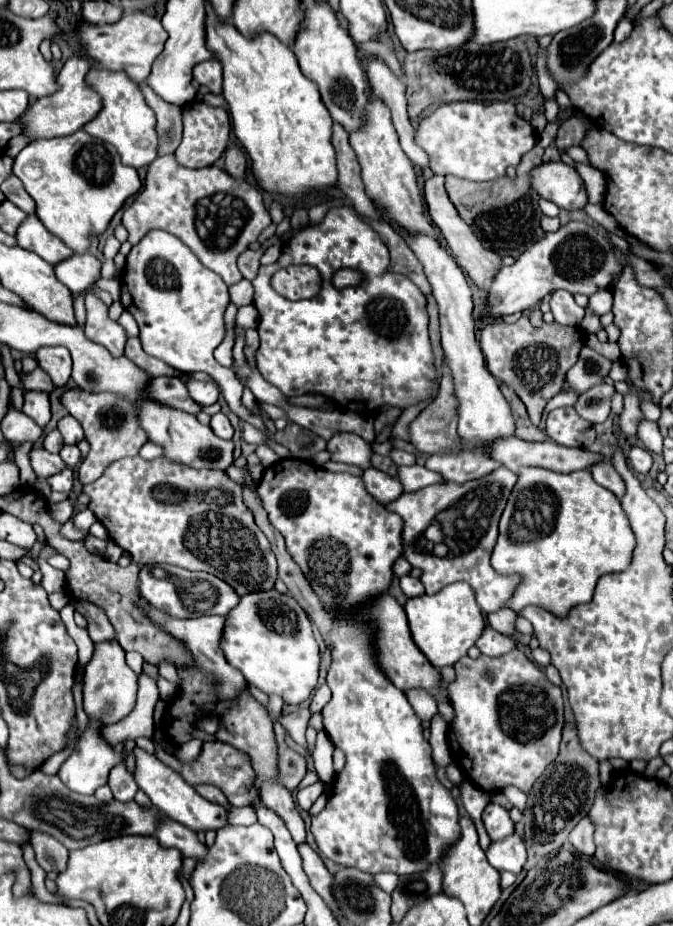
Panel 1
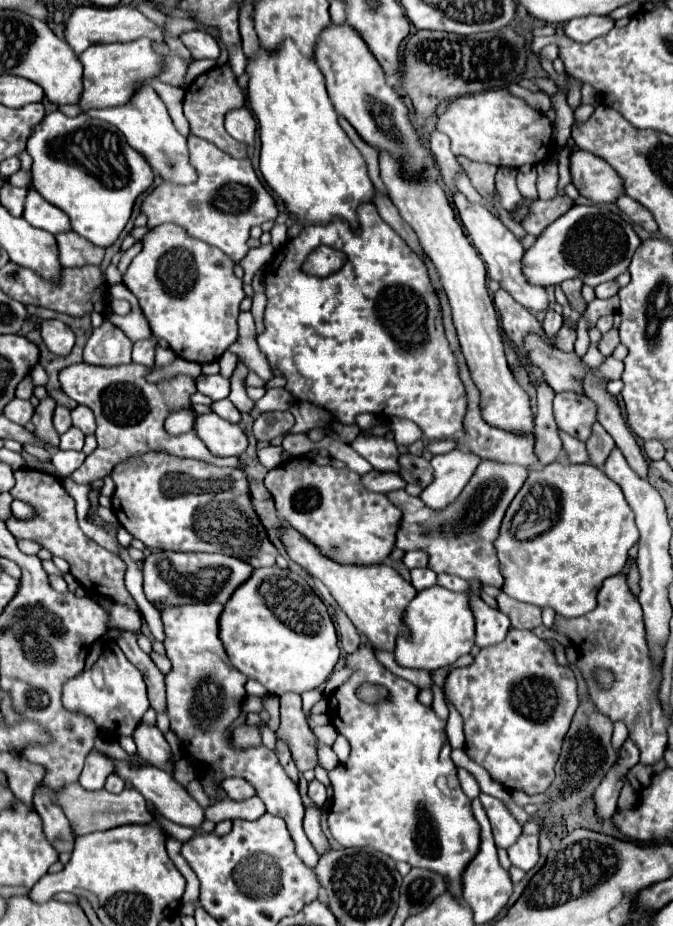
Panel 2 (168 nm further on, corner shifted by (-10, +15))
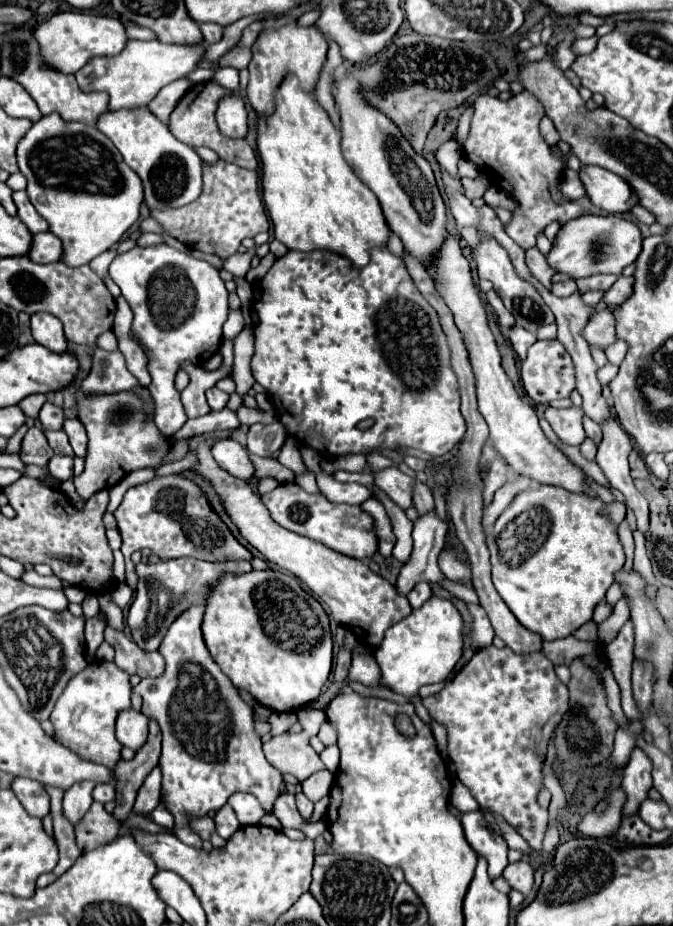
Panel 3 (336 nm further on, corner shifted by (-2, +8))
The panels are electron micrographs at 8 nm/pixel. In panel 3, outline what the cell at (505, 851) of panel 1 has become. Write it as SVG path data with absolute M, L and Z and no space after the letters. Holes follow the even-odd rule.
M520 859L516 863L510 863L506 869L504 869L504 879L510 883L510 887L522 891L524 895L532 889L532 883L534 883L534 877L532 877L534 869L532 865L526 861L526 859Z

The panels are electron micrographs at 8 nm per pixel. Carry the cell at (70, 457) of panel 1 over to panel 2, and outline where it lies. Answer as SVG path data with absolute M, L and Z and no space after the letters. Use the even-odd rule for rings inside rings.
M74 426L60 436L60 448L64 450L82 450L82 446L84 446L84 434Z

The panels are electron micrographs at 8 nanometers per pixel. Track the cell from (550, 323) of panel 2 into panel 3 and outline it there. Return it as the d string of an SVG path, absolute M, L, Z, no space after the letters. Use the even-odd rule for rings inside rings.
M546 339L536 341L528 349L528 357L524 363L520 363L520 377L526 395L534 403L550 403L554 399L564 399L574 389L574 371L572 371L572 357L568 351L564 351L562 343L558 339Z

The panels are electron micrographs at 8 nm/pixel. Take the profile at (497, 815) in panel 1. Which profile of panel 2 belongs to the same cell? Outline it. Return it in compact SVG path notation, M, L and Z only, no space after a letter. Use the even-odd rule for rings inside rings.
M480 794L480 802L482 802L486 816L490 820L496 846L508 850L522 834L522 826L514 820L514 816L508 812L508 808L498 798L492 798L488 794Z

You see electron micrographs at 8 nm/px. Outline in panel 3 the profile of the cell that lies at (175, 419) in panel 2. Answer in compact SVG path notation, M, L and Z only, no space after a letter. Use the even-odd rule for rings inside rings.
M166 243L152 247L134 247L124 255L118 255L110 265L110 277L120 287L122 297L128 301L134 321L132 331L140 337L140 343L148 349L152 383L148 393L154 401L156 427L174 437L188 421L180 399L174 389L174 377L180 369L180 361L204 365L222 343L222 325L228 317L228 291L224 281L208 261L174 249Z

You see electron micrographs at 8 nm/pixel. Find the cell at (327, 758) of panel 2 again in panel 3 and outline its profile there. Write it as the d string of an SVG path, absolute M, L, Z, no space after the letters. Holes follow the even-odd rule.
M322 769L314 775L310 775L306 781L302 781L302 791L306 793L306 797L310 801L318 801L322 795L328 795L330 787L332 787L332 779L334 775L328 769Z

